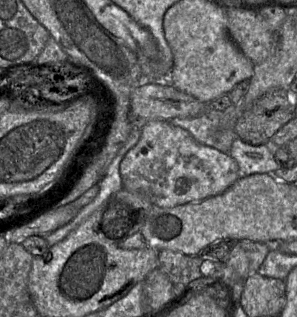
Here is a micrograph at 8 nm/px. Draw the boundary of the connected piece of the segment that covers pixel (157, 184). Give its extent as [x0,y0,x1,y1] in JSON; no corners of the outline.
[119,120,241,208]

